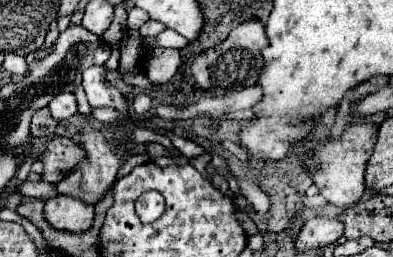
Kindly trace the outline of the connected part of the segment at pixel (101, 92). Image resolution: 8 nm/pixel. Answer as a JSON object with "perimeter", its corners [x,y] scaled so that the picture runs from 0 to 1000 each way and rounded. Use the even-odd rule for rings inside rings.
{"perimeter":[[[229,257],[214,272],[209,335],[219,350],[229,412],[280,412],[305,436],[326,428],[321,381],[270,311],[270,265],[265,257]]]}

